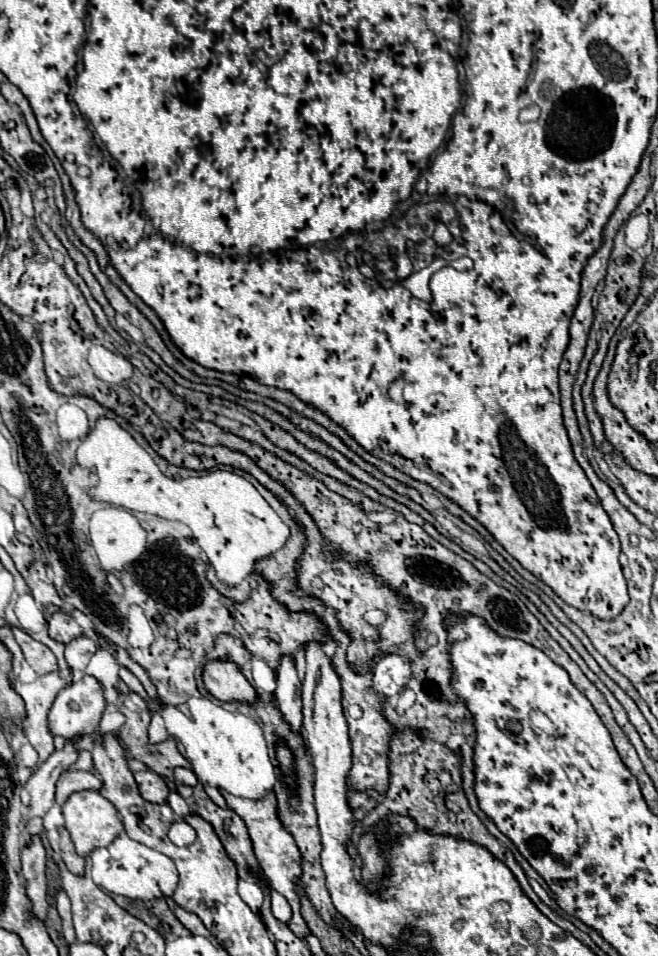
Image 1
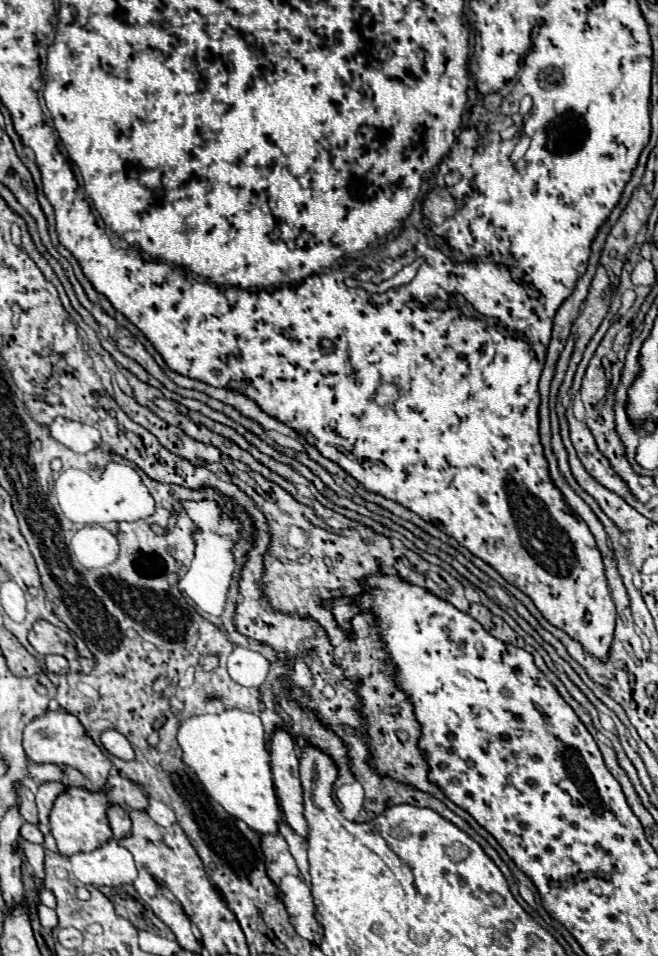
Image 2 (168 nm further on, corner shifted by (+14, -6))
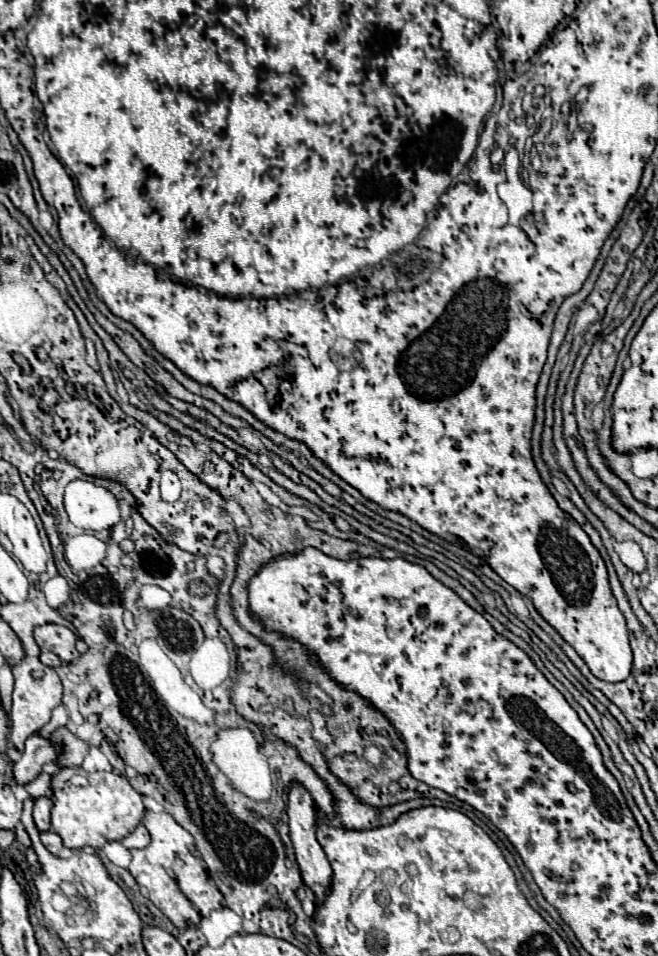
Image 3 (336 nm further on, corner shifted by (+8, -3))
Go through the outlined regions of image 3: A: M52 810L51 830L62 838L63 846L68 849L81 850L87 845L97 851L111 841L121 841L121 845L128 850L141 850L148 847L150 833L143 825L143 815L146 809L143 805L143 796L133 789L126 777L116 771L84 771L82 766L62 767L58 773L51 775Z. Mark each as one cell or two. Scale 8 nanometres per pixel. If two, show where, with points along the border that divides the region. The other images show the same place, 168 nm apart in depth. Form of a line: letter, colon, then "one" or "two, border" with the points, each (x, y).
A: two, border (142, 824), (138, 824), (121, 842)

